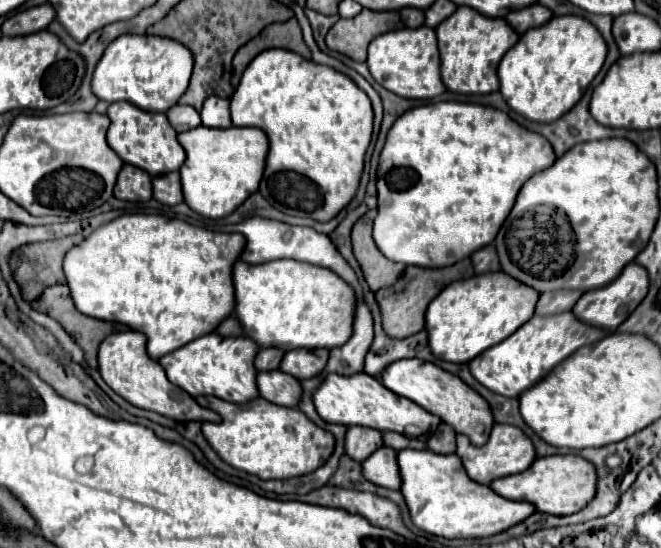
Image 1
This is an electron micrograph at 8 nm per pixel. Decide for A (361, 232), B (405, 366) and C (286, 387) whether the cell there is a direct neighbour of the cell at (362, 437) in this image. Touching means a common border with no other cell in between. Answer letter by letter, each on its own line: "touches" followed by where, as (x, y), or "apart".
A: apart
B: apart
C: apart

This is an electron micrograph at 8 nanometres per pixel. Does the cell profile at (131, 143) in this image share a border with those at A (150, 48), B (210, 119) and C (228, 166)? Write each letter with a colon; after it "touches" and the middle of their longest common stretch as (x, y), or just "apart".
A: touches (137, 106)
B: apart
C: touches (184, 150)

